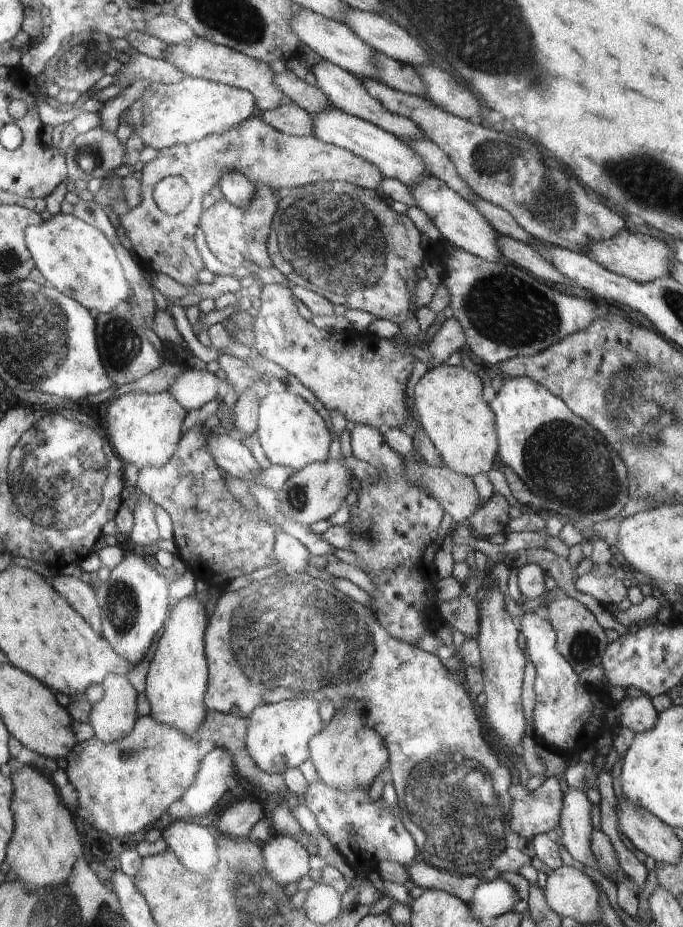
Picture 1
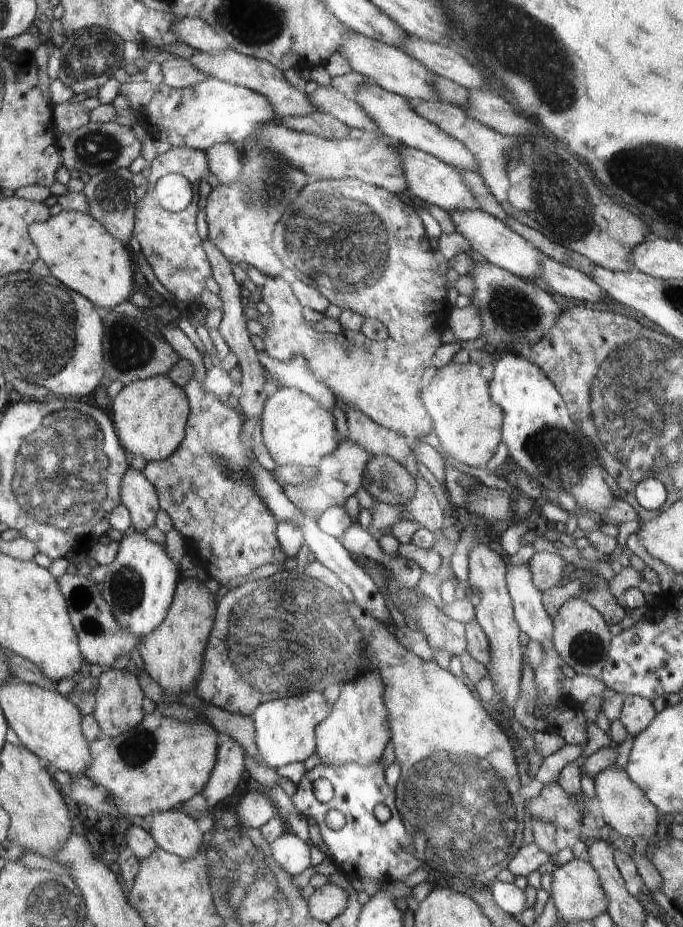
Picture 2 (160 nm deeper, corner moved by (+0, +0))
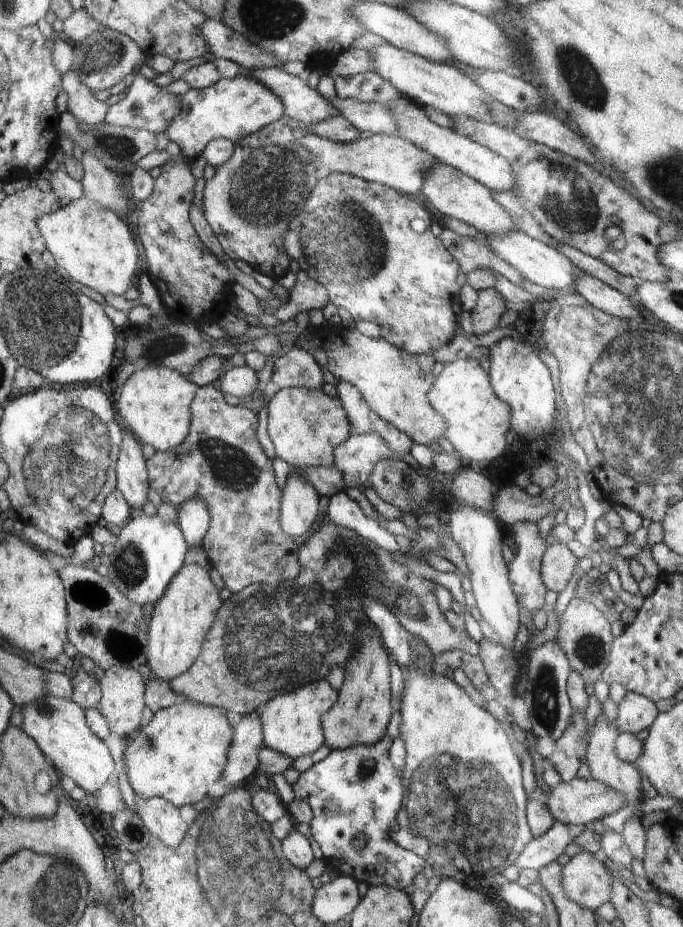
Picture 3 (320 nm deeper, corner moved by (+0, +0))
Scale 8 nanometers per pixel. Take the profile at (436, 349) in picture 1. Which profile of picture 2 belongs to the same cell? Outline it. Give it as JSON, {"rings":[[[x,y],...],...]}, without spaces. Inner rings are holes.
{"rings":[[[474,304],[465,308],[451,308],[450,322],[447,323],[446,329],[452,332],[454,342],[463,342],[465,345],[474,342],[481,336],[482,331],[478,308]]]}

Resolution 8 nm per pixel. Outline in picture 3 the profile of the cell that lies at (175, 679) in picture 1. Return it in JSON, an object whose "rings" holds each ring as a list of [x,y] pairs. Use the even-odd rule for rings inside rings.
{"rings":[[[198,563],[186,564],[174,577],[170,594],[162,598],[162,606],[155,606],[147,632],[147,664],[156,676],[172,681],[186,673],[196,662],[202,643],[211,624],[220,612],[218,590],[212,584],[208,572]]]}

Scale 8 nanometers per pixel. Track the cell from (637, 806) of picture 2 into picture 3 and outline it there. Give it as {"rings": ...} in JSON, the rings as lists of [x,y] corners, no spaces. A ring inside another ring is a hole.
{"rings":[[[602,711],[589,734],[584,761],[594,780],[609,786],[624,798],[634,798],[640,794],[640,774],[636,765],[618,758],[616,739],[619,734],[617,721],[610,721]]]}

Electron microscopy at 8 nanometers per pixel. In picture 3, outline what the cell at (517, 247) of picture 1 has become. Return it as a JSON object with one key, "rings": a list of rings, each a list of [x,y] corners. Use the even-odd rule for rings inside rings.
{"rings":[[[581,274],[575,290],[584,296],[590,305],[615,317],[632,320],[640,316],[635,300],[625,297],[615,288],[590,275]]]}

